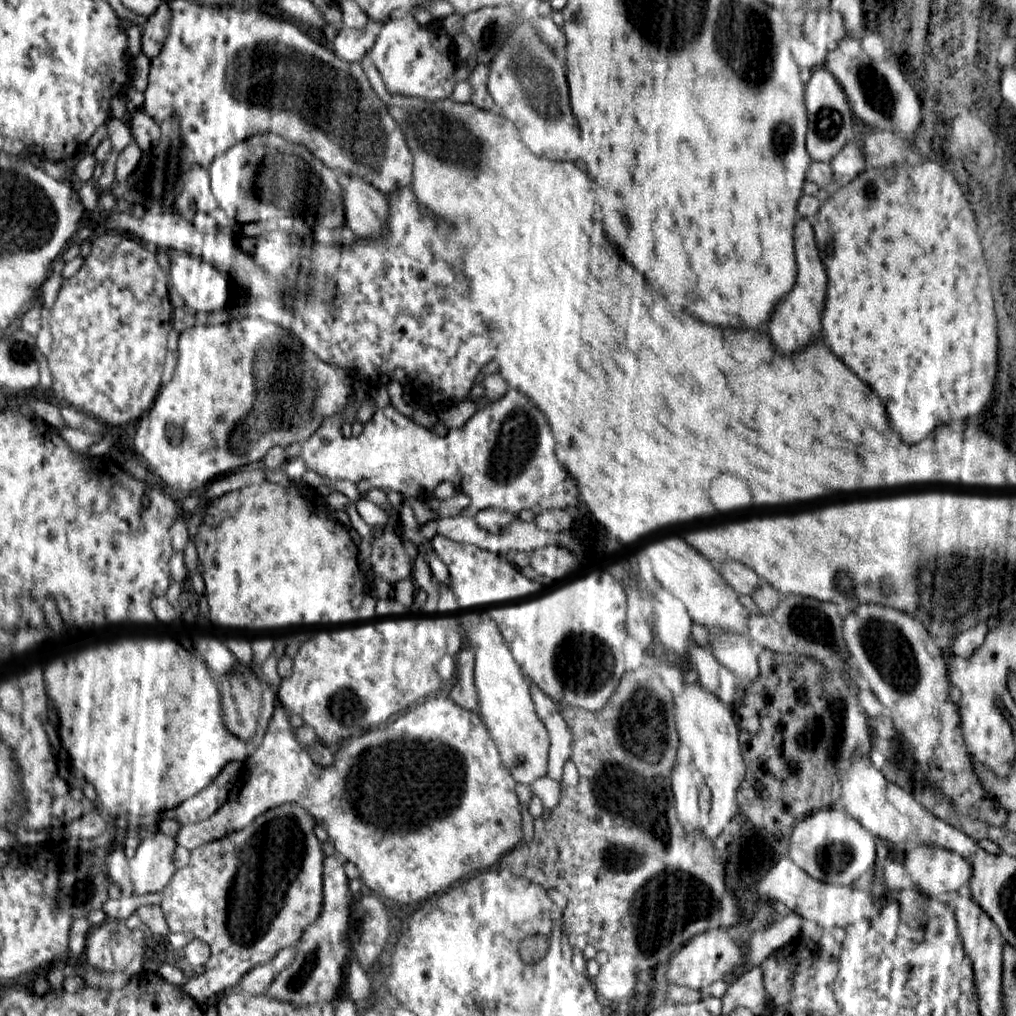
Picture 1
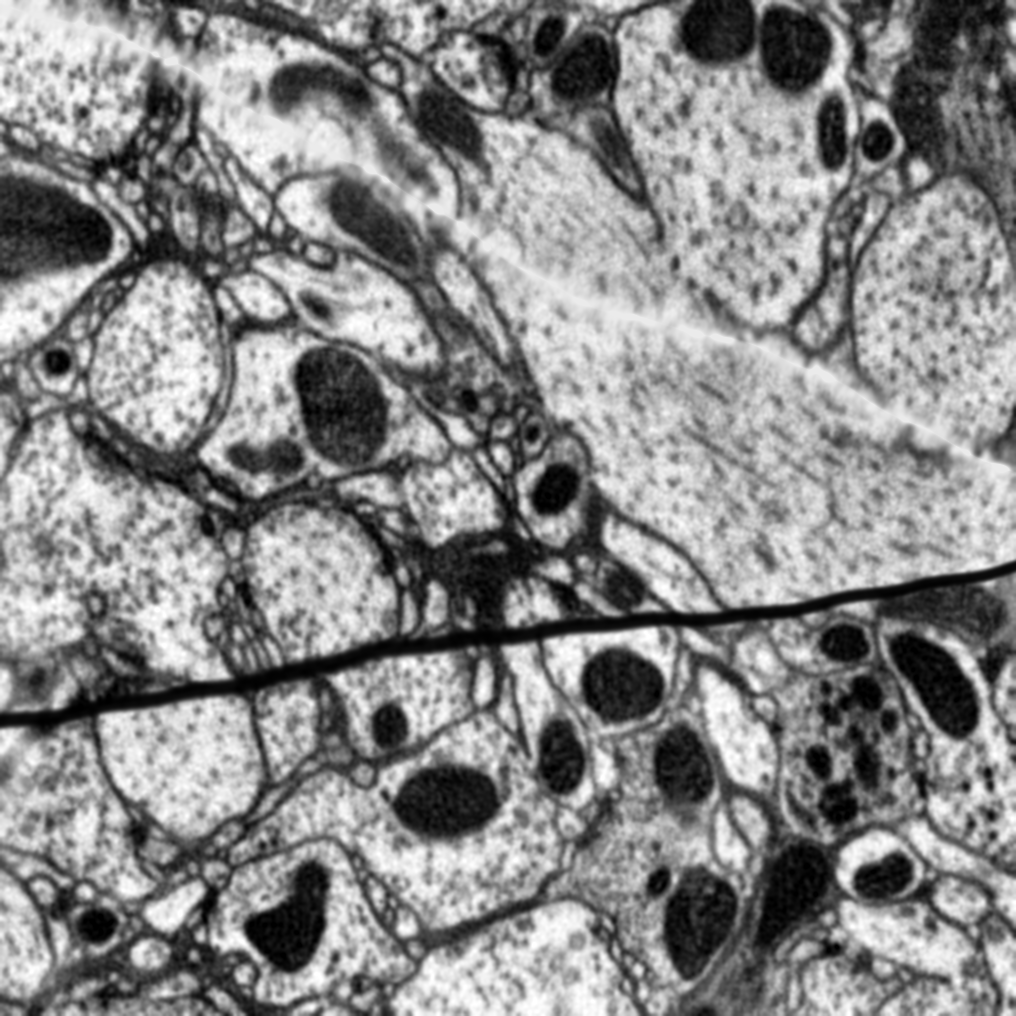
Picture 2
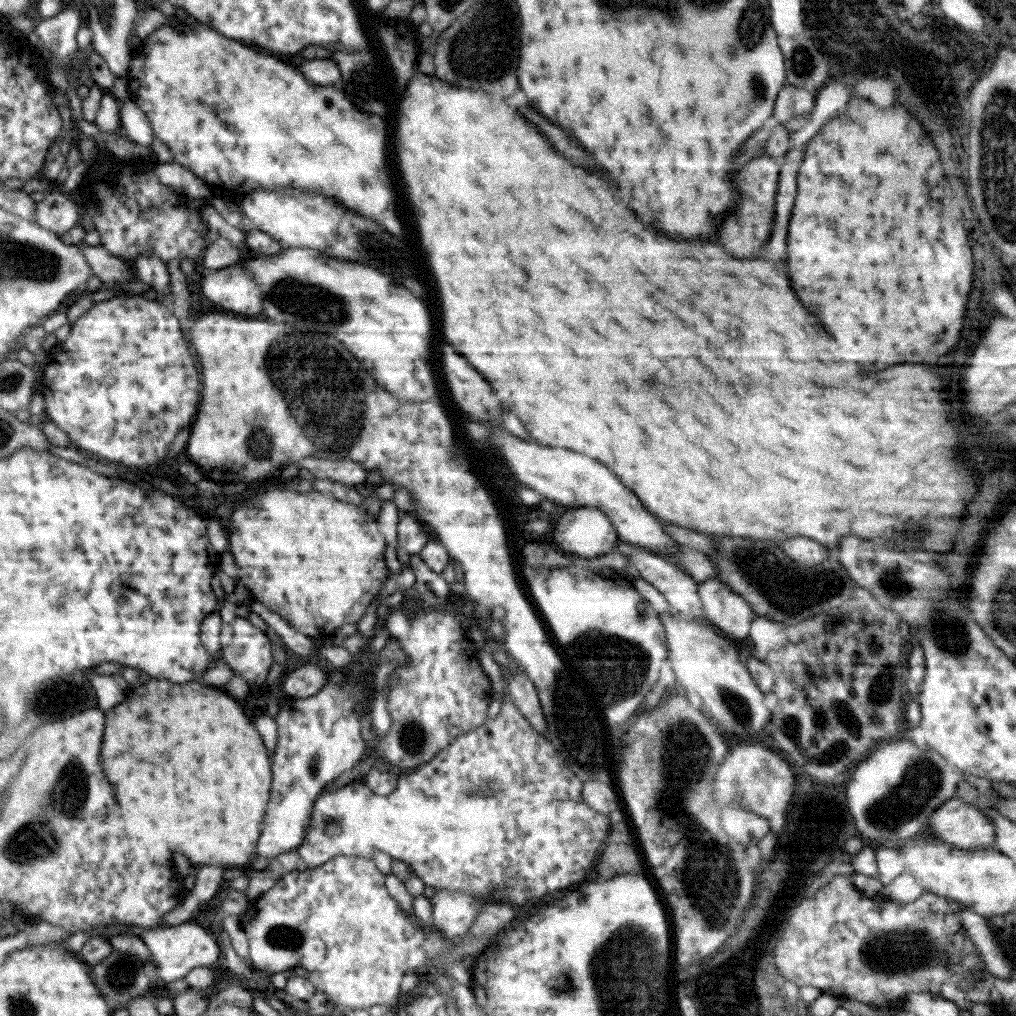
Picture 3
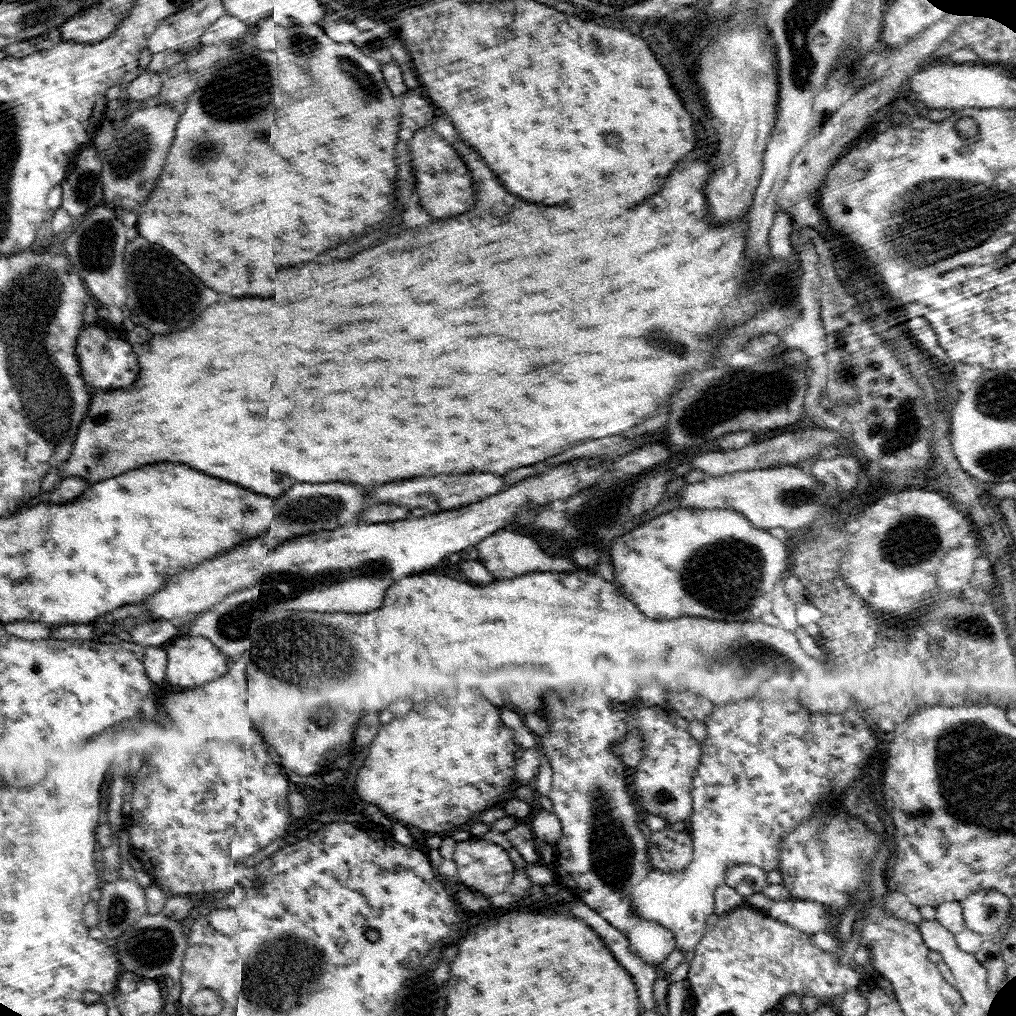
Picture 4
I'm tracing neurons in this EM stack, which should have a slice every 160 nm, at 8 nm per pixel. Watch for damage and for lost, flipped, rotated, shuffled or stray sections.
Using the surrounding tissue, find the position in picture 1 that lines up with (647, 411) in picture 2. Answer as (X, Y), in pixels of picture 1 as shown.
(594, 386)

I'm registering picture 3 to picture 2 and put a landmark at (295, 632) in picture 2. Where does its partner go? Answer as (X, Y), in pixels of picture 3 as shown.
(297, 609)

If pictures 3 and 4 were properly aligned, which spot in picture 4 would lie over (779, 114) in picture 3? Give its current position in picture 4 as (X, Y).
(404, 90)

